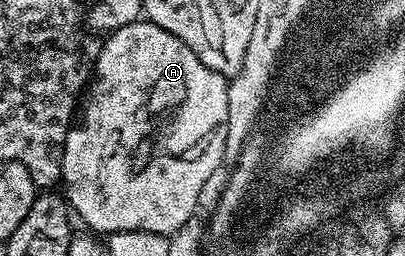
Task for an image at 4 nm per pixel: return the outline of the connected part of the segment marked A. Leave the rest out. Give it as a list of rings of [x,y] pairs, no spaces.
[[[141,21],[111,32],[101,42],[86,98],[64,142],[62,183],[68,186],[66,199],[71,210],[96,233],[149,231],[171,237],[182,229],[197,214],[197,203],[210,173],[225,162],[225,90],[225,76],[202,65],[191,46],[166,29]]]

